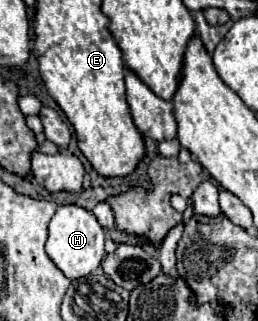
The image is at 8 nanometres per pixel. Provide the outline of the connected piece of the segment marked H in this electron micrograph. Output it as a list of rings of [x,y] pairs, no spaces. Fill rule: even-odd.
[[[58,206],[56,214],[50,220],[48,226],[48,240],[46,240],[46,254],[50,260],[64,272],[66,278],[76,280],[82,276],[88,276],[94,272],[102,258],[104,258],[104,228],[98,224],[96,216],[82,208],[82,206]]]

